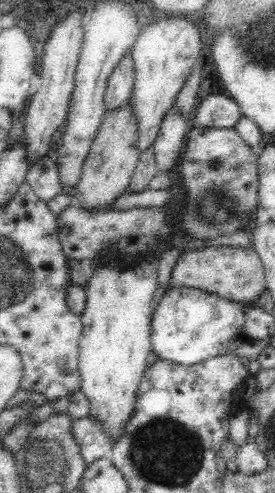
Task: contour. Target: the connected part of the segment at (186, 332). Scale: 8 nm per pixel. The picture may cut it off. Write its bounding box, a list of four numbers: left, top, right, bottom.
[151,287,252,365]

